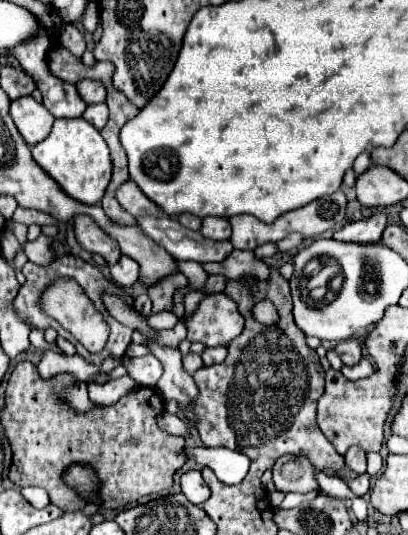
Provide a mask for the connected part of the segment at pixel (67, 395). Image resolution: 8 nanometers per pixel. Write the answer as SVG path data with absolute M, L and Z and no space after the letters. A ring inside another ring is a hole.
M79 383L79 385L73 385L71 389L67 391L61 391L61 397L77 411L89 411L93 409L95 405L89 401L87 397L87 385L85 383Z

